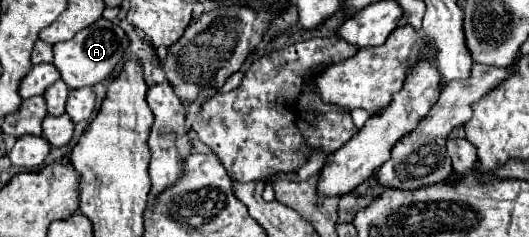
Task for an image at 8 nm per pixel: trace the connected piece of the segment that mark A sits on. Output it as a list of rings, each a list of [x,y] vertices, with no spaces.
[[[99,18],[89,28],[77,32],[77,36],[73,36],[71,40],[55,44],[53,46],[53,52],[55,52],[53,64],[57,66],[57,70],[61,72],[61,78],[65,80],[65,84],[69,84],[69,88],[95,86],[99,82],[105,82],[111,76],[115,66],[123,60],[127,48],[129,48],[129,38],[127,38],[125,30],[111,20]]]

